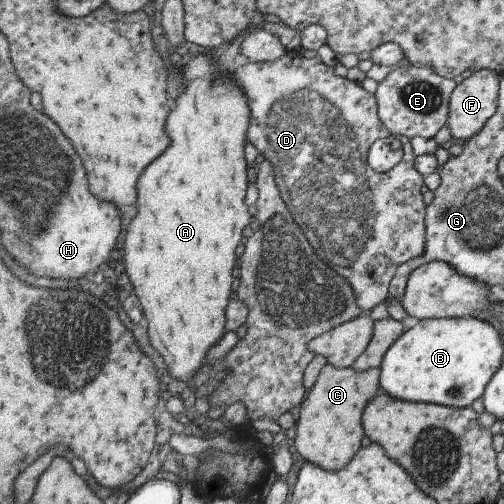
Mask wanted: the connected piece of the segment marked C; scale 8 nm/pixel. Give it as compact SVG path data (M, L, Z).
M327 363L322 368L315 386L310 392L307 392L301 408L296 440L298 454L304 458L304 462L322 466L327 472L339 472L348 467L362 447L362 438L366 436L362 422L363 413L380 391L379 368L370 368L368 371L359 372L353 367L338 369Z

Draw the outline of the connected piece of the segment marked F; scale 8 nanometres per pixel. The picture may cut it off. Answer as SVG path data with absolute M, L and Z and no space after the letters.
M490 70L474 71L470 78L460 82L452 92L449 101L447 125L452 138L466 143L488 123L496 113L499 98L499 76Z

